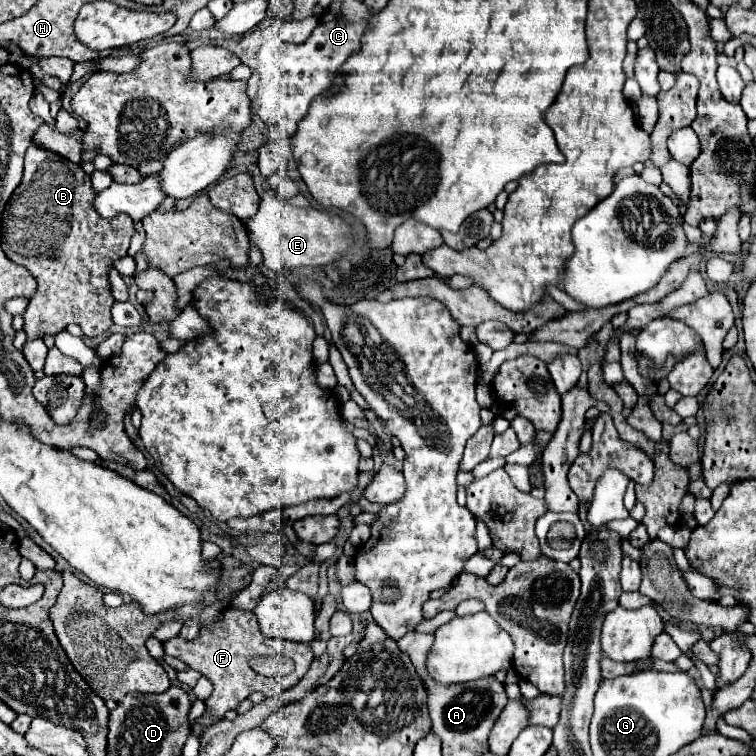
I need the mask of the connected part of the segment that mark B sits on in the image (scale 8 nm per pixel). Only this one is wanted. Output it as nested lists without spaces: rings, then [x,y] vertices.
[[[34,145],[26,151],[24,179],[14,189],[2,215],[2,251],[10,261],[26,267],[36,279],[36,293],[32,295],[24,313],[24,331],[28,341],[46,333],[56,335],[70,323],[80,325],[86,337],[98,337],[112,327],[110,309],[114,305],[114,297],[108,273],[114,261],[126,255],[134,235],[134,223],[124,215],[118,215],[118,219],[112,221],[98,219],[98,213],[92,207],[94,195],[96,193],[90,187],[90,175],[86,175],[80,165],[58,155],[48,155],[48,151],[42,151]]]

